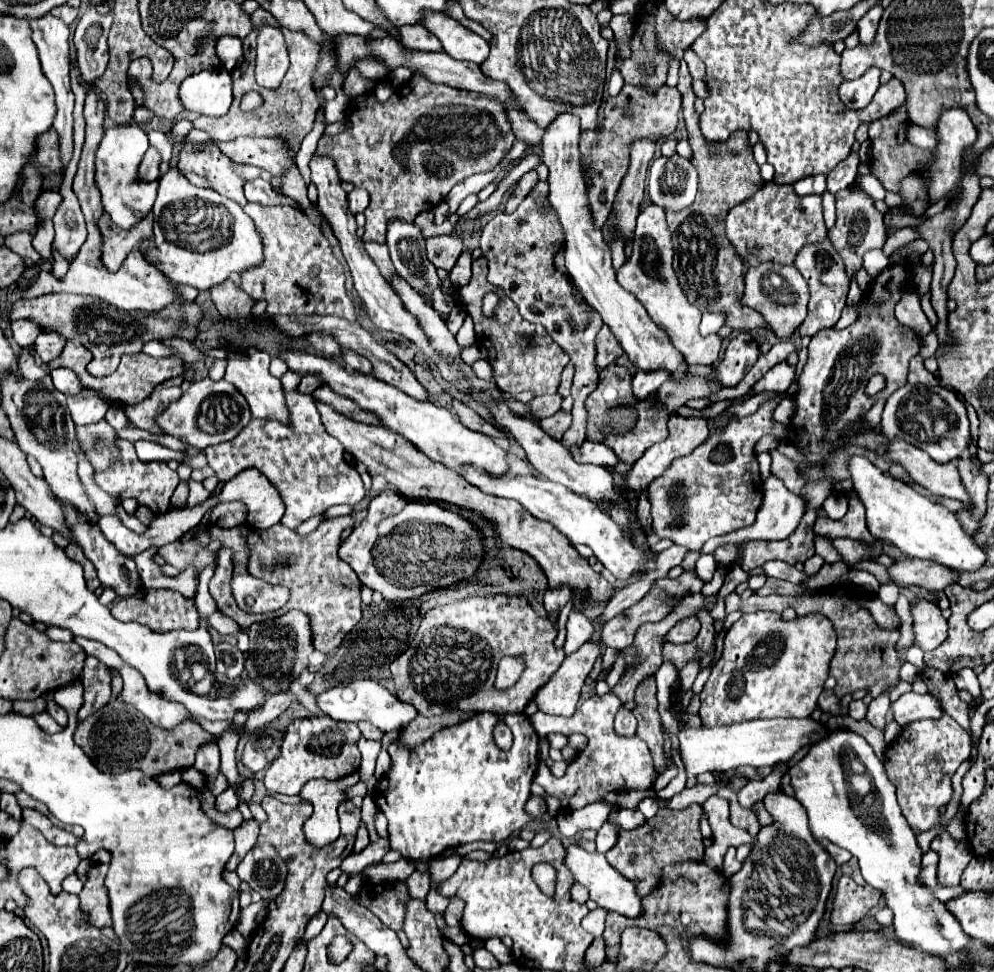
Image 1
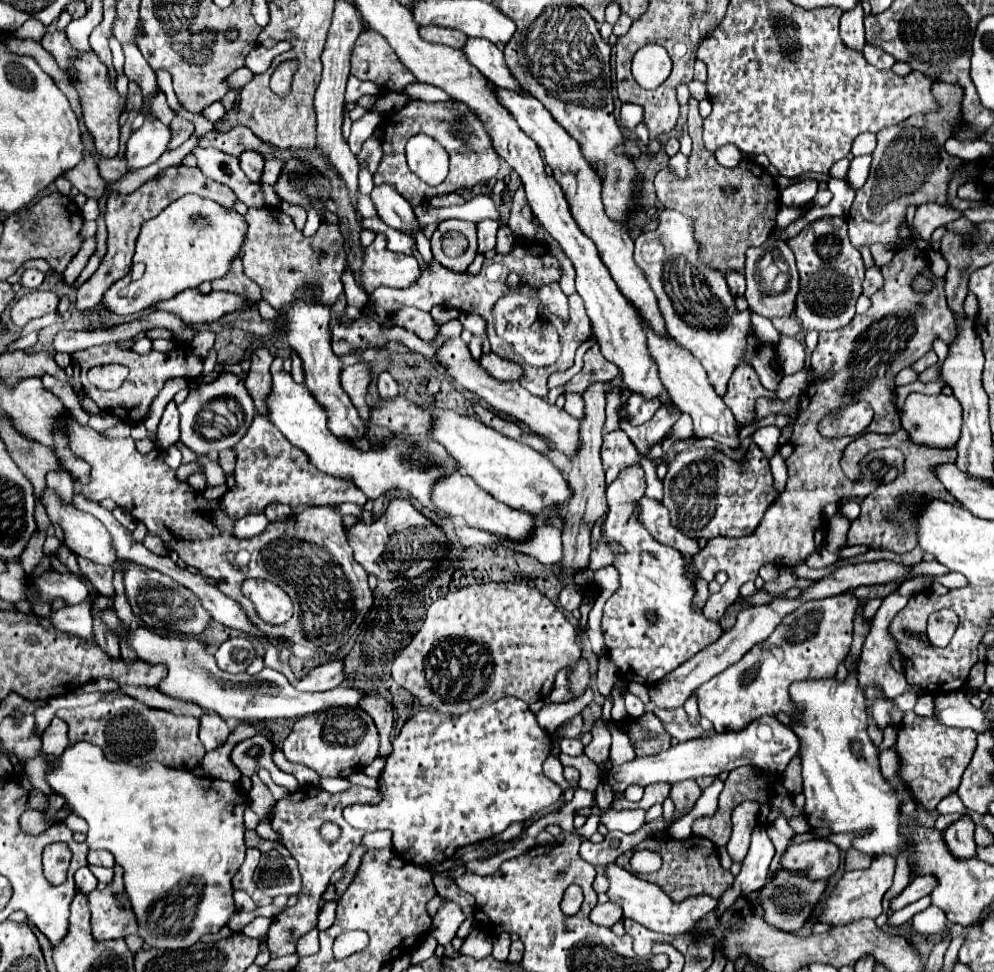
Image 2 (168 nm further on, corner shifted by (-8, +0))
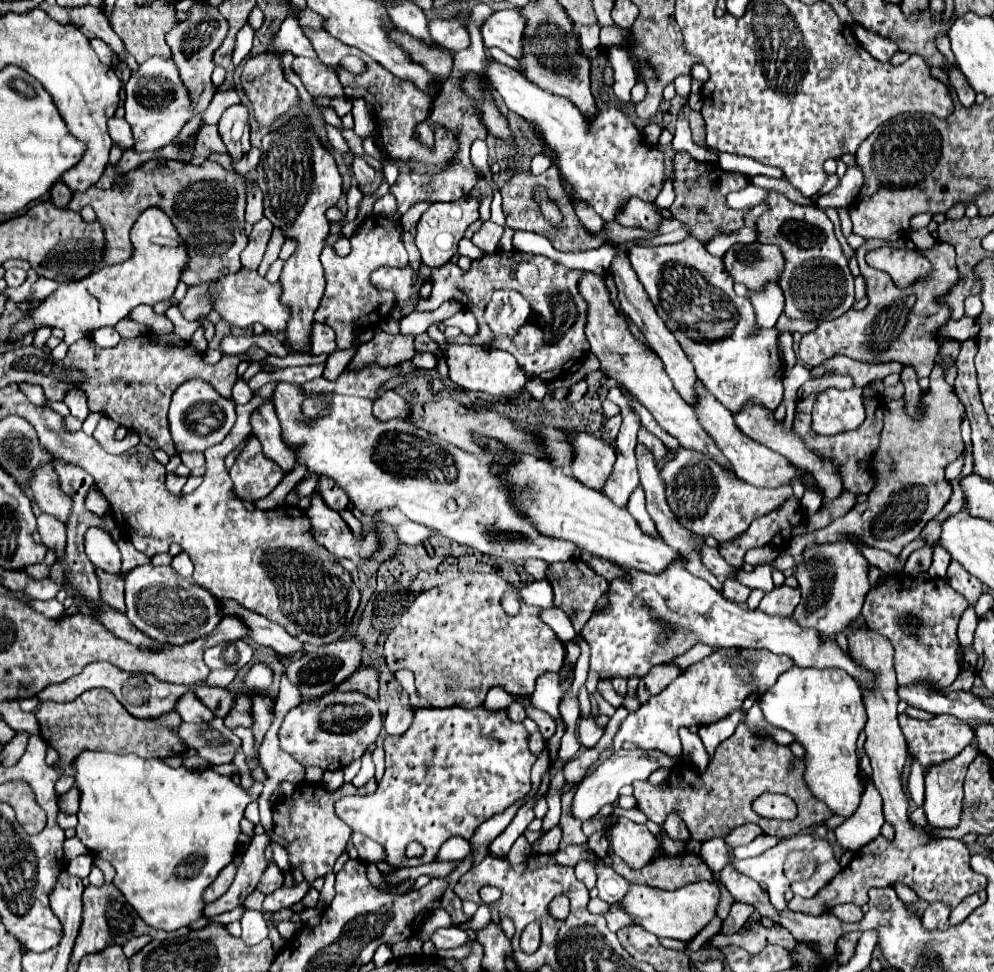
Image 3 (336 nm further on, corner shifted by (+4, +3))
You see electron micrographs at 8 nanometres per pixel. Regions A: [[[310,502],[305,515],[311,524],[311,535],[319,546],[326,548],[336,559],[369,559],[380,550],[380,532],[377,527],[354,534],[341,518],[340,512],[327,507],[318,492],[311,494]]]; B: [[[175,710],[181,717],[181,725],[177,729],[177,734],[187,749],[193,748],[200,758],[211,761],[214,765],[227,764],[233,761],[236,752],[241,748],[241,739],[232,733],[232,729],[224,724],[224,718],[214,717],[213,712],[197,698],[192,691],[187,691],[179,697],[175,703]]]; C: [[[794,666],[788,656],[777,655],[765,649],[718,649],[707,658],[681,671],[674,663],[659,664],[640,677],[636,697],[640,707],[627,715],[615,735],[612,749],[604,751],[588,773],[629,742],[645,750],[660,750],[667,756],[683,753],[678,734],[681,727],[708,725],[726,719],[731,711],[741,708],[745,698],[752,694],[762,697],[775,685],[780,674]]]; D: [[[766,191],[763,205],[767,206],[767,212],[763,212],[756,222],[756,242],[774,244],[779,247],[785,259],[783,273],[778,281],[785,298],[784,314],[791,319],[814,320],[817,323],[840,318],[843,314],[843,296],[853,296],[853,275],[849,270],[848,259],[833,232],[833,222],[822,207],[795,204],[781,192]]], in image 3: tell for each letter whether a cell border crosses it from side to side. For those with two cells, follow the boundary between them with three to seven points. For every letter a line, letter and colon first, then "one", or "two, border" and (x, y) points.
A: one
B: two, border (214, 717), (206, 722), (181, 721)
C: two, border (683, 672), (662, 689), (642, 703)
D: one

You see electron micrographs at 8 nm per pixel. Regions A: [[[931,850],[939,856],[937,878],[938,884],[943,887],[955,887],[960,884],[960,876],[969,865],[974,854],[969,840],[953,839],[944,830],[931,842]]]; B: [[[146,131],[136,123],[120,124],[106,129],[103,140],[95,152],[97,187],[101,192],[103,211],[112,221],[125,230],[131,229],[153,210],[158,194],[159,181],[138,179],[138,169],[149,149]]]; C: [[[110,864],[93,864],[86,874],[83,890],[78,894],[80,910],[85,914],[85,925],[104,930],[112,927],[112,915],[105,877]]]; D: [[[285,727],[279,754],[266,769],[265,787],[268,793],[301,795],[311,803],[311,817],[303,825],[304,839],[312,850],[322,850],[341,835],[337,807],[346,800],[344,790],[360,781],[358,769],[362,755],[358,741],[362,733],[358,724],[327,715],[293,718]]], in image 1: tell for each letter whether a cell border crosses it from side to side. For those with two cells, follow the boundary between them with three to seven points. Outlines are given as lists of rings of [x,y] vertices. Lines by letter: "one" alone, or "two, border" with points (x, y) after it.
A: one
B: one
C: one
D: two, border (357, 772), (334, 780), (310, 778), (300, 788), (299, 794)

